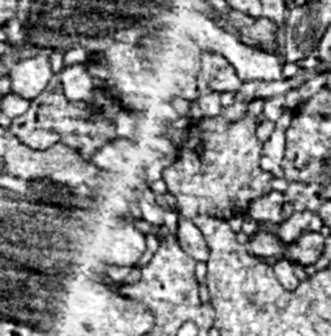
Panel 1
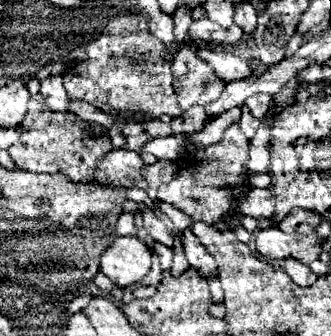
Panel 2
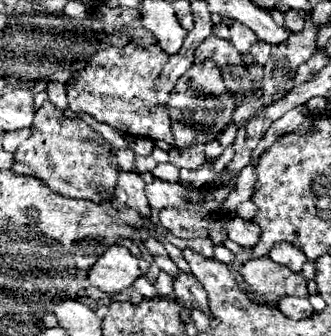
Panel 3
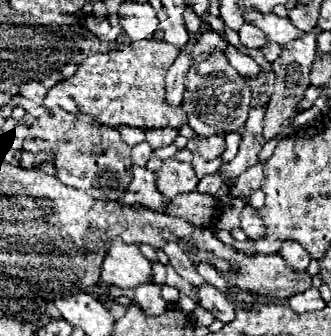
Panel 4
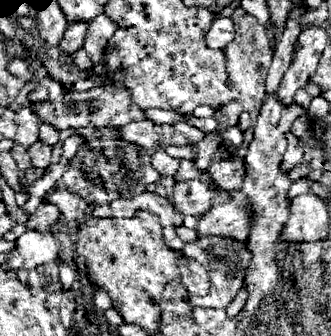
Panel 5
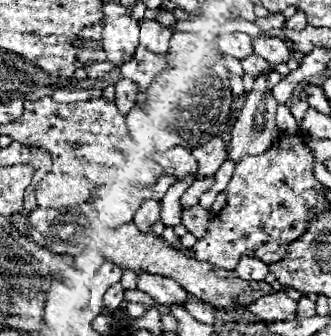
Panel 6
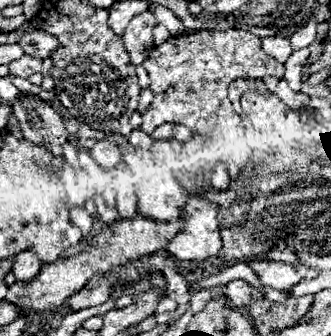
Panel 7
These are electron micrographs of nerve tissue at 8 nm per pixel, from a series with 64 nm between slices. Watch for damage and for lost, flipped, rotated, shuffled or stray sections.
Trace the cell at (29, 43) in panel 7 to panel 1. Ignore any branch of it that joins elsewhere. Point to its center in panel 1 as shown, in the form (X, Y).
(245, 0)

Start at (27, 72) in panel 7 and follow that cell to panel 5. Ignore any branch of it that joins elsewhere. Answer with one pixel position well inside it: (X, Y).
(49, 134)

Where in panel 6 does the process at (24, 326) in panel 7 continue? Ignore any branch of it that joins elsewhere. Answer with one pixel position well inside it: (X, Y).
(305, 328)

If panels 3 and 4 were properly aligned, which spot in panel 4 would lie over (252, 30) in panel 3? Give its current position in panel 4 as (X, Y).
(258, 26)

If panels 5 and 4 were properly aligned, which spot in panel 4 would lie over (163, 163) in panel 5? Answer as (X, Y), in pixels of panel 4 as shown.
(213, 151)

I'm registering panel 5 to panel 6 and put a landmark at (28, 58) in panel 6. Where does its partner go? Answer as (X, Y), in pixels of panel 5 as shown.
(72, 333)

